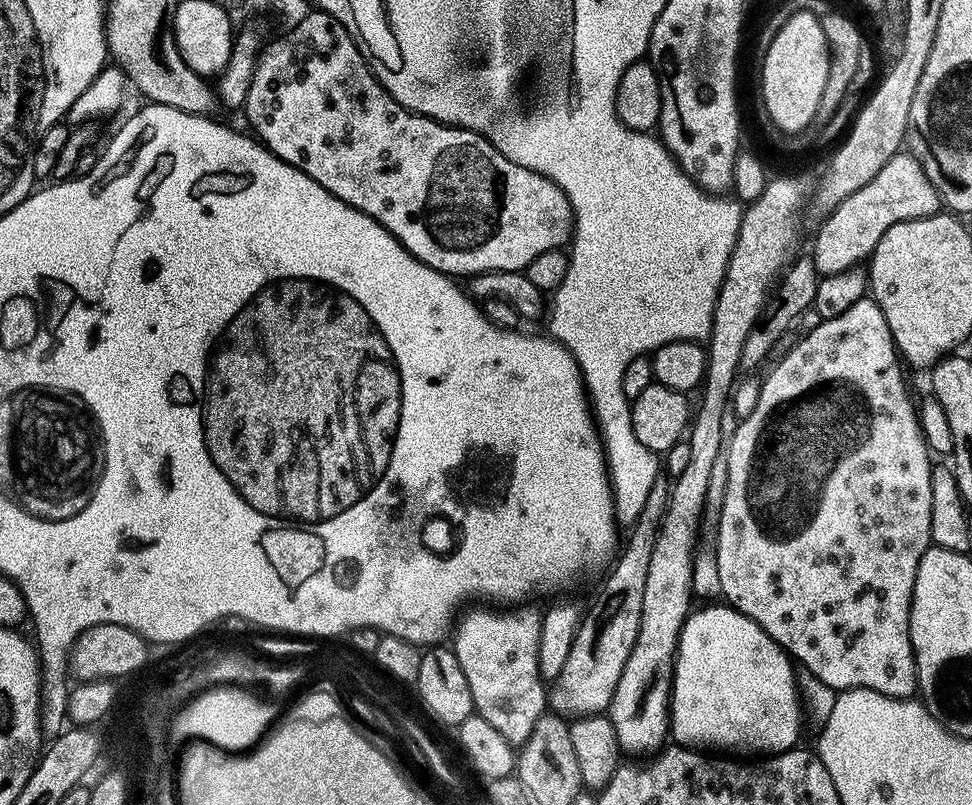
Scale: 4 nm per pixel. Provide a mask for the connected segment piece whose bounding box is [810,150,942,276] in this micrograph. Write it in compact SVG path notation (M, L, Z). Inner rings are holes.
M901 150L890 158L882 166L882 170L878 170L878 174L874 174L874 178L870 178L870 182L866 182L866 186L862 186L862 190L854 190L854 194L847 196L834 211L829 212L828 216L823 219L819 225L820 233L817 234L816 241L812 244L812 251L810 251L810 257L820 274L836 275L856 265L863 265L878 246L882 234L886 234L886 230L890 230L890 226L894 226L898 222L935 216L941 211L940 195L925 174L921 159L917 155L914 157L906 152L906 150Z

